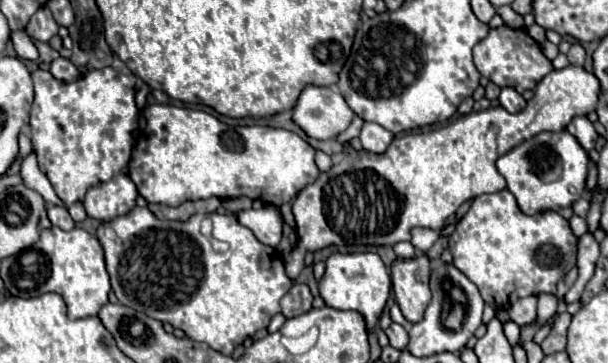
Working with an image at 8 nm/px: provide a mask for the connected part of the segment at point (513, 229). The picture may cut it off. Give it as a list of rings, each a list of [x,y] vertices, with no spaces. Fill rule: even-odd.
[[[501,189],[473,199],[471,209],[449,239],[449,251],[453,265],[471,277],[485,301],[493,307],[509,307],[519,297],[531,293],[555,293],[557,281],[577,261],[577,237],[571,233],[569,221],[559,213],[523,215],[515,197]]]

